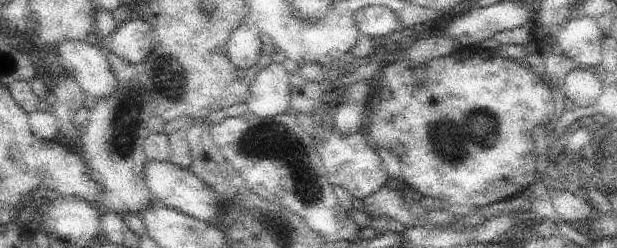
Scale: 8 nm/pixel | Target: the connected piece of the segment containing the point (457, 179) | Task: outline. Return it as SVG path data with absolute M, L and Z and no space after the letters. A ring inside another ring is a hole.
M480 46L461 47L454 54L444 57L437 57L423 63L425 72L423 73L423 80L415 81L413 76L414 63L408 58L401 59L397 57L388 57L383 60L383 66L379 73L379 78L383 87L381 88L381 103L379 105L378 113L371 119L371 124L365 131L380 147L387 147L390 149L396 143L400 143L403 147L403 154L399 157L401 161L401 177L408 186L414 187L422 196L430 196L433 199L442 199L442 201L449 201L451 204L468 205L481 208L485 205L492 205L497 201L510 199L524 192L529 185L535 183L538 169L542 164L542 160L538 157L538 150L534 147L534 139L532 139L532 131L538 125L545 125L550 128L553 123L554 112L554 98L551 89L542 82L537 74L538 70L534 72L522 67L518 61L513 60L508 55L500 57L495 50L486 49Z

